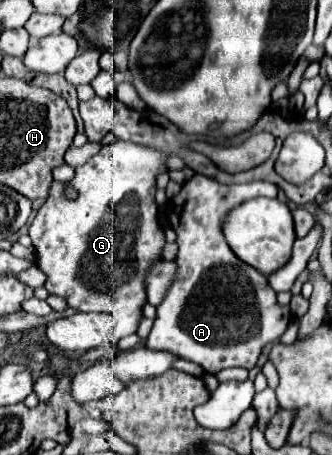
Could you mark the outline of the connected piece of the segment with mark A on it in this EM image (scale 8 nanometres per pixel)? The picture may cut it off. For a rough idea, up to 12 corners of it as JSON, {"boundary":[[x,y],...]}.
{"boundary":[[196,174],[174,204],[178,278],[146,338],[218,374],[292,322],[222,220],[270,182]]}

